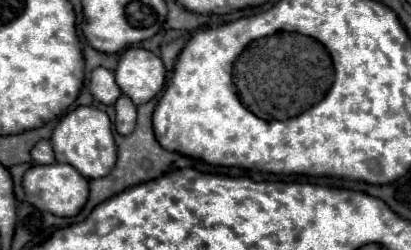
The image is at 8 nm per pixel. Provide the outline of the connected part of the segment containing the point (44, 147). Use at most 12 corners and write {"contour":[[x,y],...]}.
{"contour":[[38,141],[32,147],[32,159],[38,165],[54,161],[50,141]]}

